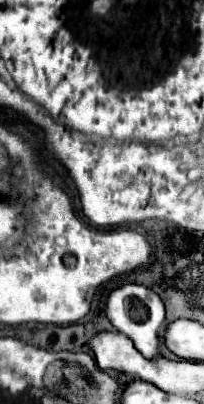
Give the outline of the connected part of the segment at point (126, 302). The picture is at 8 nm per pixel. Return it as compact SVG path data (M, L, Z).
M125 283L109 293L105 303L105 315L117 331L125 333L137 345L141 355L145 355L147 359L157 357L159 337L165 331L165 307L155 291L139 283Z

